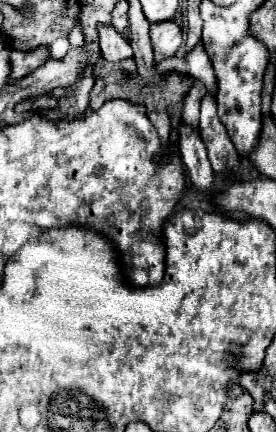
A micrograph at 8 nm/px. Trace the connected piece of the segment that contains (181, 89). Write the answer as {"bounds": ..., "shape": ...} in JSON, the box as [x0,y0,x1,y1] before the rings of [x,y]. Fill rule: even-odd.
{"bounds":[90,70,194,140],"shape":[[[176,70],[164,72],[162,74],[162,82],[144,82],[138,74],[128,74],[128,76],[108,74],[108,76],[98,78],[94,82],[94,88],[90,92],[90,108],[92,110],[98,110],[106,100],[112,100],[112,98],[126,98],[126,100],[132,100],[136,104],[146,104],[148,116],[156,124],[156,130],[160,132],[160,138],[162,140],[168,140],[170,130],[172,130],[172,106],[182,104],[184,96],[192,88],[192,84],[194,84],[194,78],[192,76],[180,74]]]}

